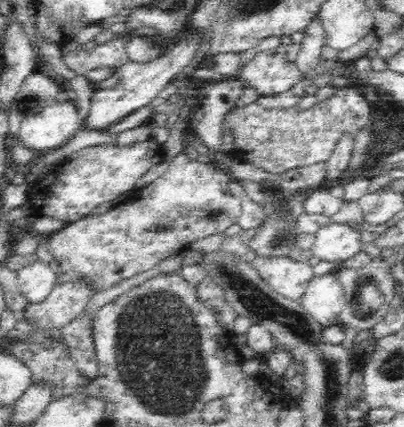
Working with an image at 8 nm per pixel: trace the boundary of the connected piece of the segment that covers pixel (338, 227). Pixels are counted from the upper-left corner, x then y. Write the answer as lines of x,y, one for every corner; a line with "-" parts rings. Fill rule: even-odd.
328,222
317,231
311,245
311,257
327,262
342,262
362,251
360,231
344,223

